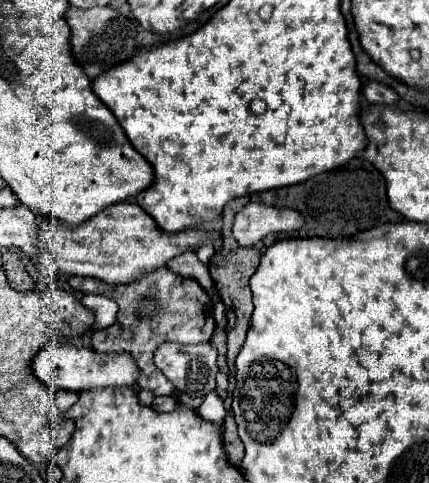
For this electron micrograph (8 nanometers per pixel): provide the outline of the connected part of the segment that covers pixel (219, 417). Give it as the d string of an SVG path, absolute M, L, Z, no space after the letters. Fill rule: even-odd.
M213 389L205 401L201 403L201 407L197 409L197 413L207 419L207 421L213 421L213 423L223 423L225 419L225 407L223 407L223 397L219 395L217 389Z

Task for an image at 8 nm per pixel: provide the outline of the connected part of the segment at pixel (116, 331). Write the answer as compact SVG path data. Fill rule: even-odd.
M161 267L133 283L125 283L125 285L111 285L105 283L101 279L93 279L93 277L79 277L73 275L69 277L69 285L73 289L79 289L83 293L95 293L95 295L105 295L117 301L119 305L119 313L117 313L117 323L107 329L95 331L93 333L93 349L99 353L107 353L107 351L129 351L137 365L141 367L141 377L137 381L139 389L149 389L153 391L153 395L173 395L173 385L169 383L169 379L165 379L165 375L161 371L157 371L155 363L153 363L153 353L157 349L157 343L163 341L177 341L177 343L209 343L213 331L215 331L215 319L213 319L213 307L211 301L205 293L205 289L195 281L195 279L187 279L181 277L179 273L171 271L169 267ZM151 295L153 299L157 299L157 303L161 305L161 313L151 317L151 319L137 319L135 317L135 309L139 307L141 297Z

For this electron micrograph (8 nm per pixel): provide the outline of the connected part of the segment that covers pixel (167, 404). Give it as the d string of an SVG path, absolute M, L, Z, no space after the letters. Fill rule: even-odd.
M155 397L151 407L155 411L173 411L177 407L177 401L175 401L175 397Z

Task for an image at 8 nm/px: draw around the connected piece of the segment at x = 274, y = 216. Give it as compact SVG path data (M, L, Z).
M263 203L245 205L233 221L233 237L239 247L251 247L269 233L295 231L305 225L305 217L295 209L279 209Z

